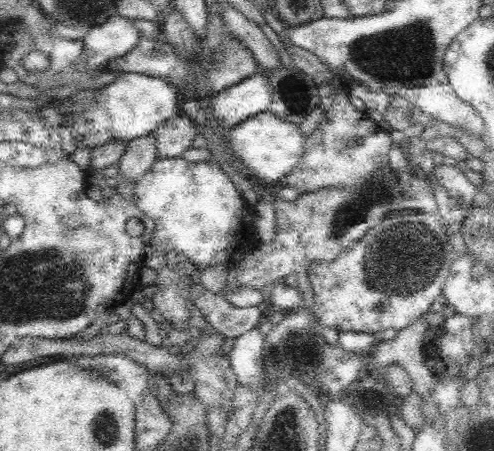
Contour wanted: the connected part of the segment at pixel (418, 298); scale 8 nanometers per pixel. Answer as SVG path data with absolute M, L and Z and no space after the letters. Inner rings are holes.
M407 210L390 212L390 216L386 216L379 225L374 225L370 228L350 249L341 252L341 255L336 260L332 260L329 263L319 263L316 261L310 263L306 271L313 290L313 305L310 306L312 317L318 321L321 327L336 329L339 332L364 332L365 334L374 335L377 332L383 332L390 328L398 331L403 330L420 319L424 312L430 308L434 300L436 300L436 296L442 294L442 288L449 275L450 266L455 260L454 246L450 243L450 237L446 233L446 227L442 225L442 219L440 219L438 214L426 214Z

